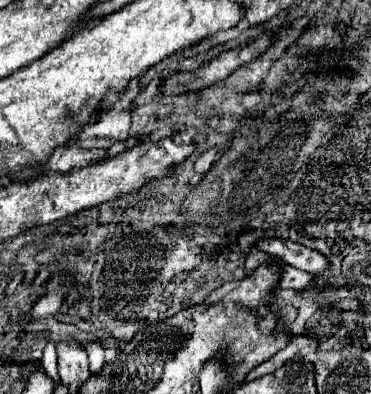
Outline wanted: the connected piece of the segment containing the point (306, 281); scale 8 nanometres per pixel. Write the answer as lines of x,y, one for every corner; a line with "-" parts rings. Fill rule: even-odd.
282,264
280,270
282,270
280,272
280,282
278,282
280,288
294,288
294,290
308,290
310,288
312,276
308,276
306,272
296,270
292,266
286,266
286,264

